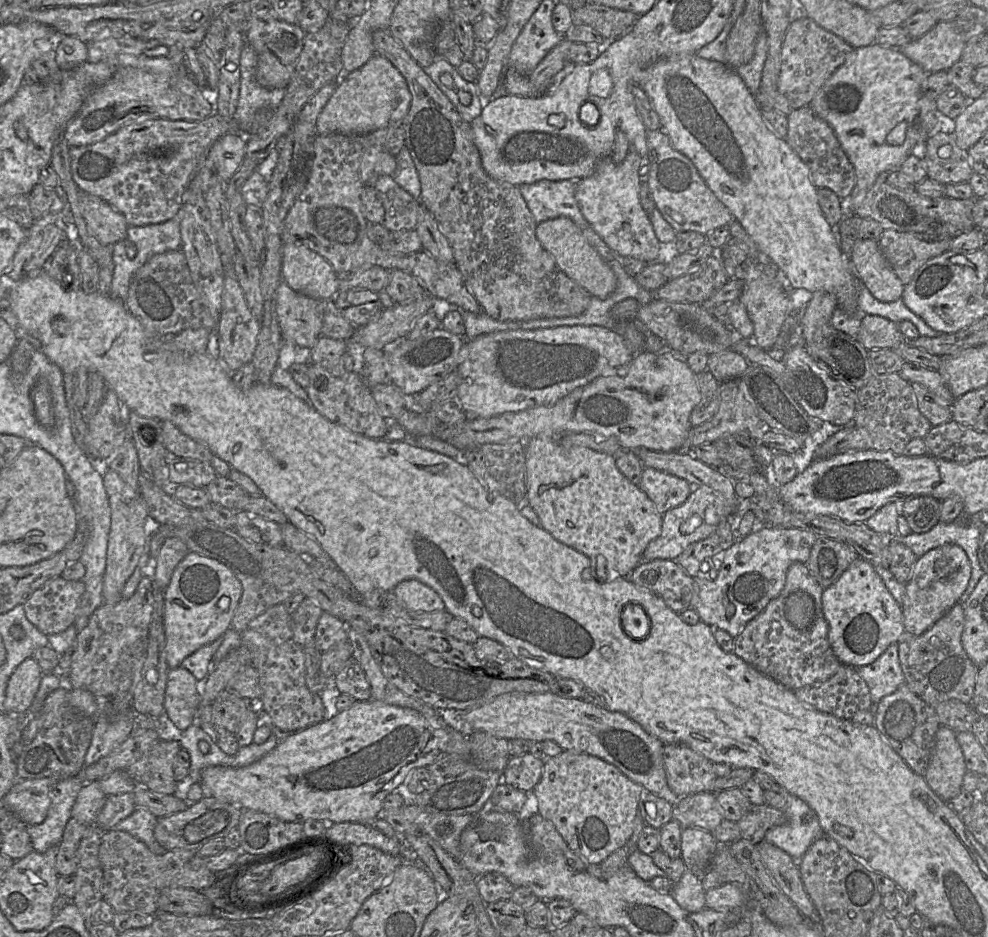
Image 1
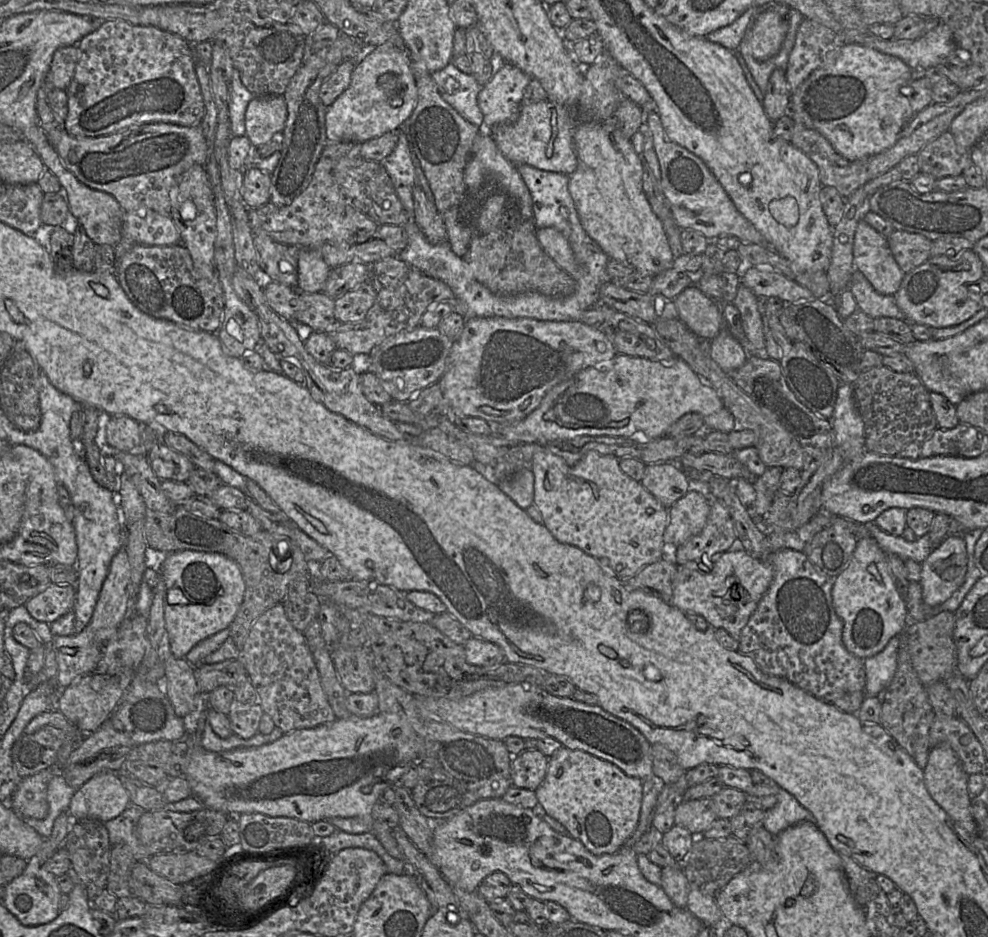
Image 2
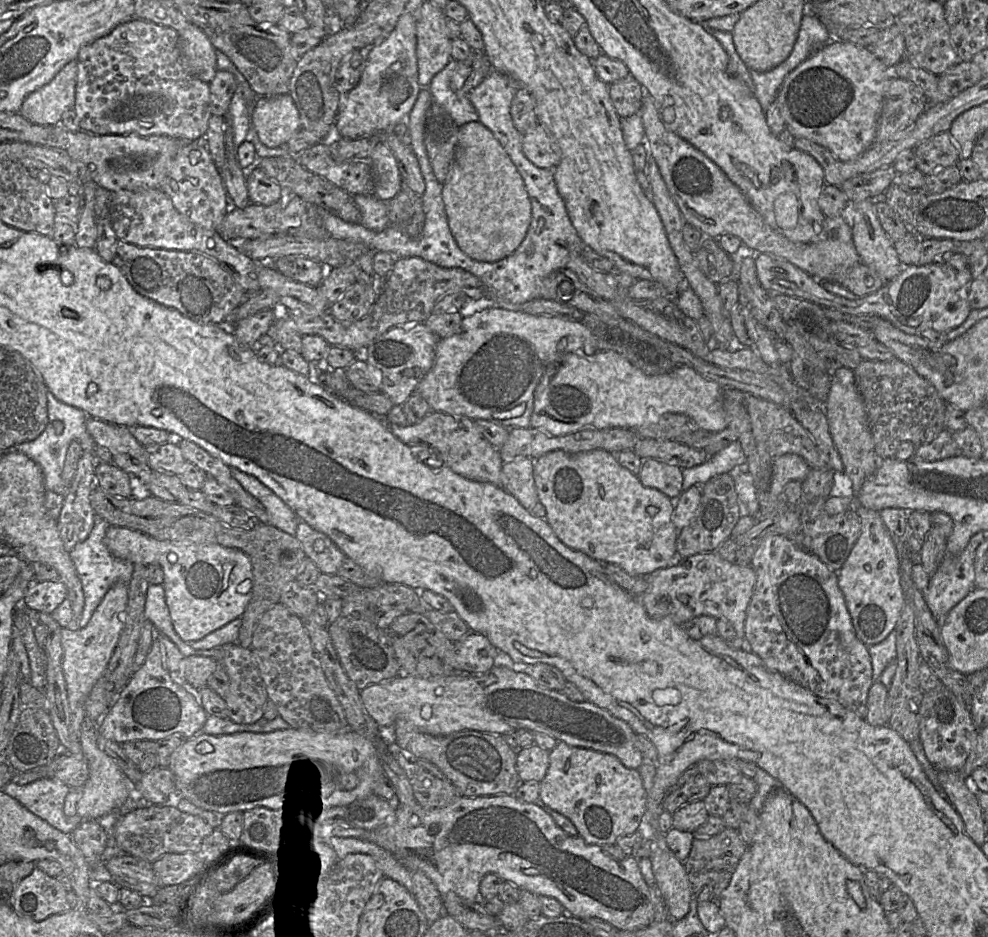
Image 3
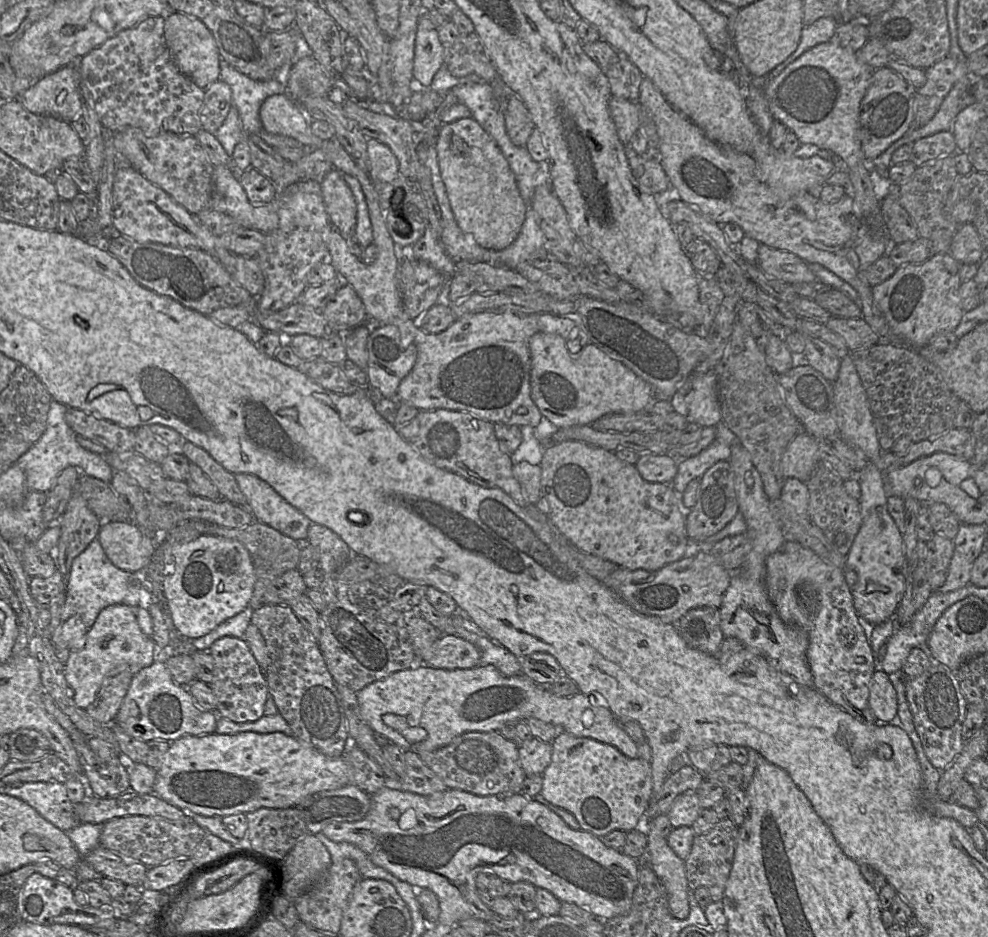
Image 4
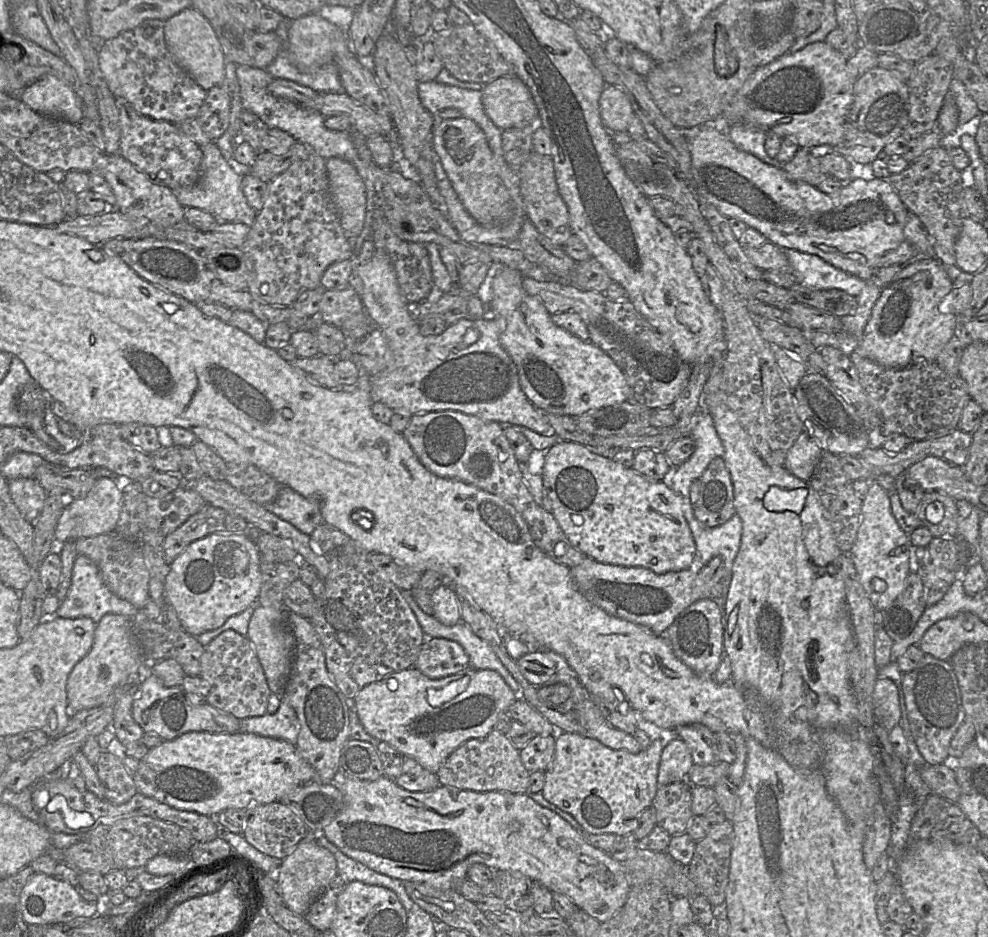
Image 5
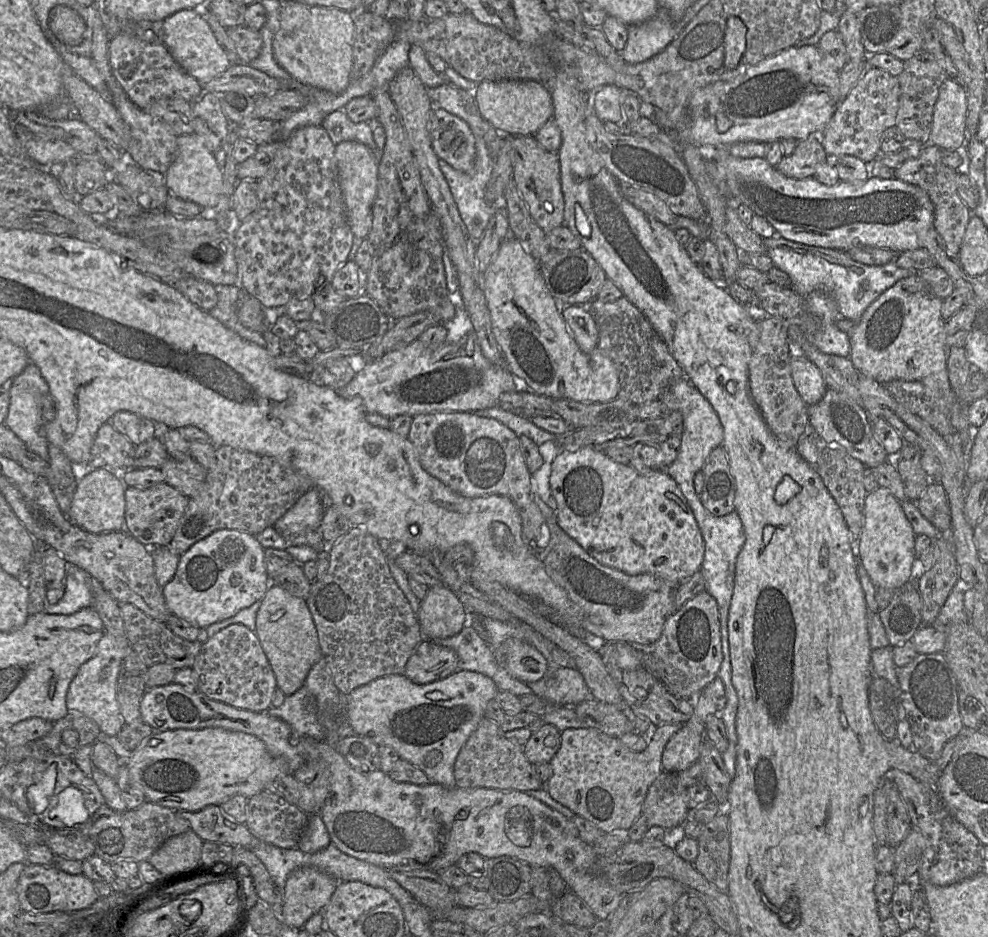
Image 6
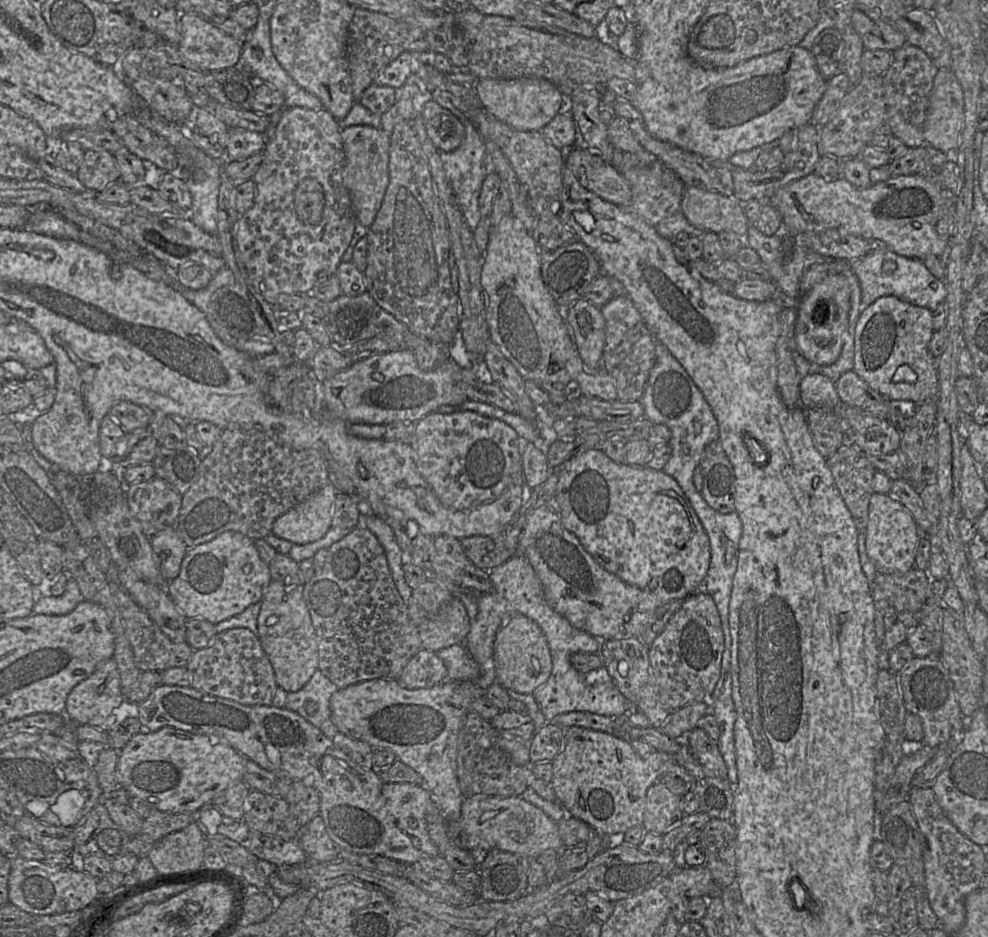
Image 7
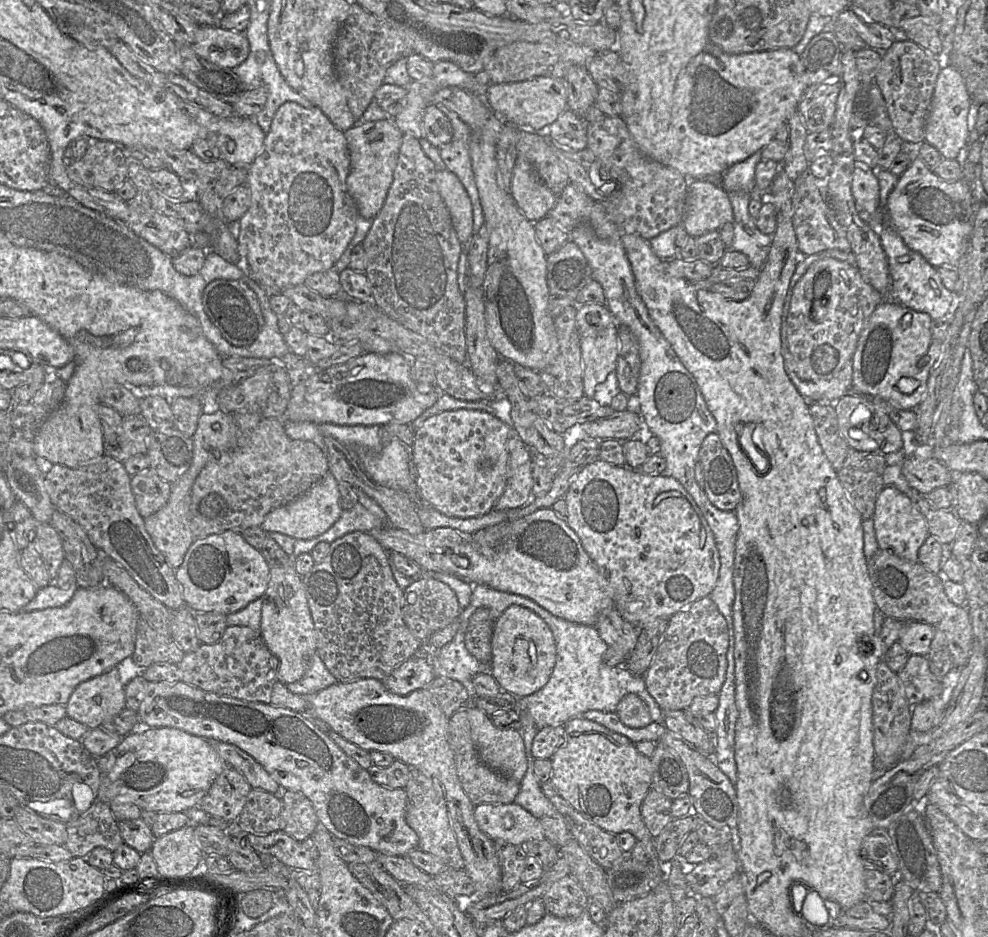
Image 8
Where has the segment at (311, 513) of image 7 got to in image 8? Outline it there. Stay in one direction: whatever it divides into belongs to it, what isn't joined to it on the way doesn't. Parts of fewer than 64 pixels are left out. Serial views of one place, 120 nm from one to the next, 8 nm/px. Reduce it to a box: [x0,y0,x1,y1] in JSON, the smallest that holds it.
[261,472,343,540]

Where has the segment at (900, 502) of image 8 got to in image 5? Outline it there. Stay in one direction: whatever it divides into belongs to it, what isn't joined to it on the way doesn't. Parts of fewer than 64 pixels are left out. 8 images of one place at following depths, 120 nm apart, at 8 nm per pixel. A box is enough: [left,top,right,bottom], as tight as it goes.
[848,481,911,612]

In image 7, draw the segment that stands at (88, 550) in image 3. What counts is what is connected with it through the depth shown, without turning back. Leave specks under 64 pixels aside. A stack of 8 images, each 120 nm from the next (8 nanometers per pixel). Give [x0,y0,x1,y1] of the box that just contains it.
[33,577,84,615]

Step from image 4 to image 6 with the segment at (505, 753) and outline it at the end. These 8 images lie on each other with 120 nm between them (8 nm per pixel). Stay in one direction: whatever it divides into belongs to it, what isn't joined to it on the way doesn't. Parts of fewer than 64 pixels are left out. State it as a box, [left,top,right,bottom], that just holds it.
[454,717,544,790]

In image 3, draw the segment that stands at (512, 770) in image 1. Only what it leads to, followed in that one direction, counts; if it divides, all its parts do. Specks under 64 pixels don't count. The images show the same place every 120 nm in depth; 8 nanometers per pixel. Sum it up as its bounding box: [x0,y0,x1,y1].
[516,743,550,782]

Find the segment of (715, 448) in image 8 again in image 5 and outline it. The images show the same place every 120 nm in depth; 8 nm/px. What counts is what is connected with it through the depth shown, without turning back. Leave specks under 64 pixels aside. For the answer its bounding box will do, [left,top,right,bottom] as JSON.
[693,457,736,527]

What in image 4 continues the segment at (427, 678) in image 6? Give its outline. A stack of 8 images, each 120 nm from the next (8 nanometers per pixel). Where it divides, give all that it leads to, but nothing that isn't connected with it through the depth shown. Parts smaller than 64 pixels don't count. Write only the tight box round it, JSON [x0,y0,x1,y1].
[425,634,481,670]

